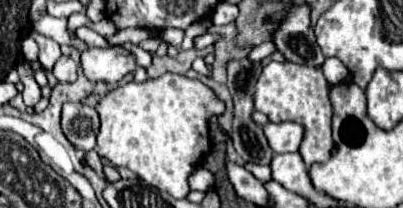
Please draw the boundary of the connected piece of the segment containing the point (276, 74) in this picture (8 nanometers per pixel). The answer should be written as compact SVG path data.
M270 61L258 79L254 109L262 111L270 121L292 121L302 125L302 151L306 153L306 165L326 162L334 147L332 138L330 101L328 101L328 83L322 75L322 69L296 65L290 61L278 63Z

